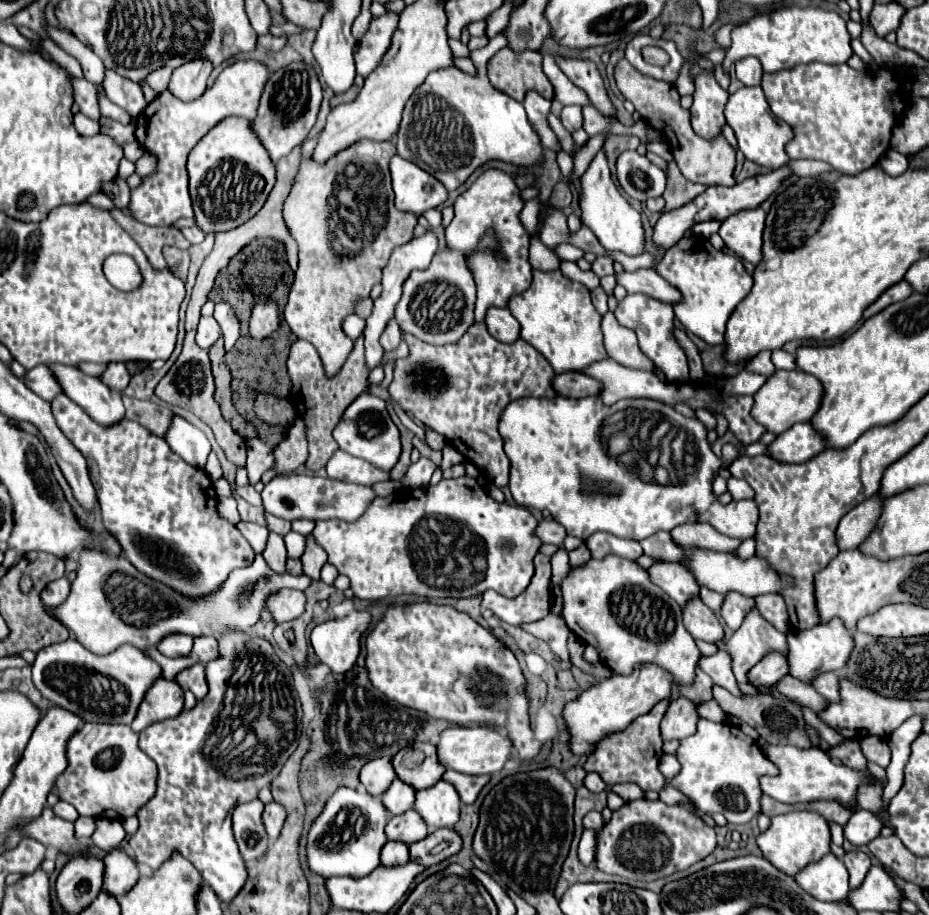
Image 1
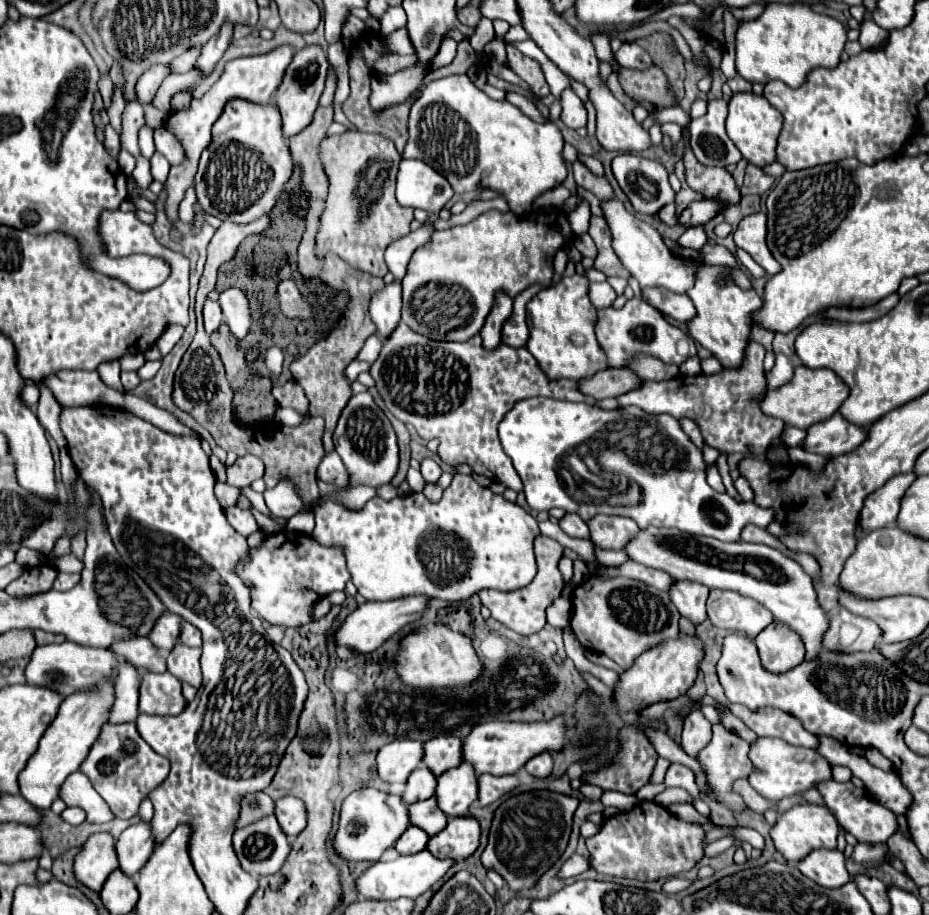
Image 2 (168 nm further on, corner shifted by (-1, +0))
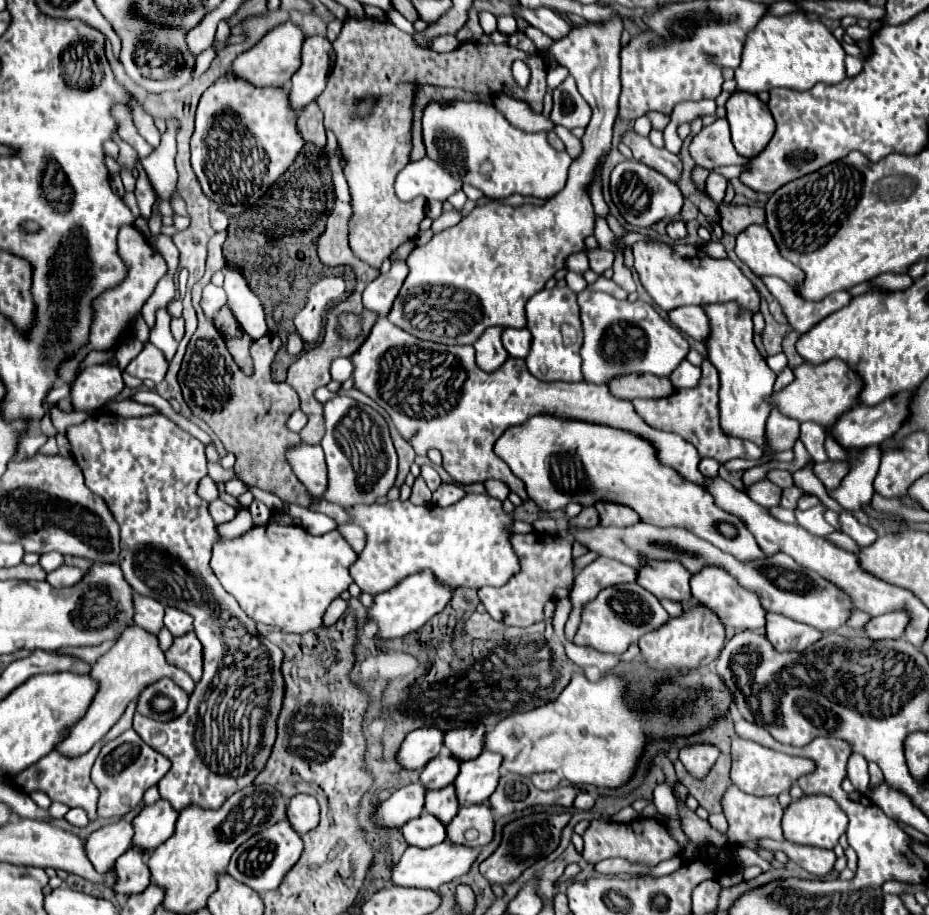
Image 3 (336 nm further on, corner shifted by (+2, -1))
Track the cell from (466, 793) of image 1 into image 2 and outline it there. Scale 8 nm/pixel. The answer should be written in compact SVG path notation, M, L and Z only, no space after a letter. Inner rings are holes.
M479 775L477 777L477 803L485 807L503 795L511 795L517 785L519 781L513 775L503 775L503 777Z

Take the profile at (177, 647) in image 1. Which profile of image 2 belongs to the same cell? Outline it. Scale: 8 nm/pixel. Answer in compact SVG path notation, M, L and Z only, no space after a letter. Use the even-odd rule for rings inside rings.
M167 611L167 615L161 615L161 619L157 621L157 627L153 627L153 631L149 633L149 641L163 653L169 653L179 643L181 621L183 619L179 615L173 615Z

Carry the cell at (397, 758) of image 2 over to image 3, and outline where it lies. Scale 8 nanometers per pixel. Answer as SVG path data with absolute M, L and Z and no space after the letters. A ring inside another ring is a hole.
M424 726L410 732L398 752L398 762L406 770L426 766L434 756L442 752L444 730L436 726Z

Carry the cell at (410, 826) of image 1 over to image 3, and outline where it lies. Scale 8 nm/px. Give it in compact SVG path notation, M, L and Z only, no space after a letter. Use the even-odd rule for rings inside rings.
M454 784L440 788L440 790L430 790L426 794L426 806L424 810L438 816L444 824L450 824L450 820L458 812L458 798L456 798L456 788Z

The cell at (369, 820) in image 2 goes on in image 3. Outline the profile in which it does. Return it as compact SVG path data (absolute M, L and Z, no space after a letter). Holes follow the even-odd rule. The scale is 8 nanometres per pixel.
M422 782L408 784L378 806L376 820L386 828L402 828L406 820L412 820L422 814L424 796L426 788Z

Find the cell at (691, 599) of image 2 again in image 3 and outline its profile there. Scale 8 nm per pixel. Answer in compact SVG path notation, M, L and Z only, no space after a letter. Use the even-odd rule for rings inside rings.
M644 560L644 566L636 572L636 582L656 598L668 598L676 602L690 598L690 572L678 560Z

